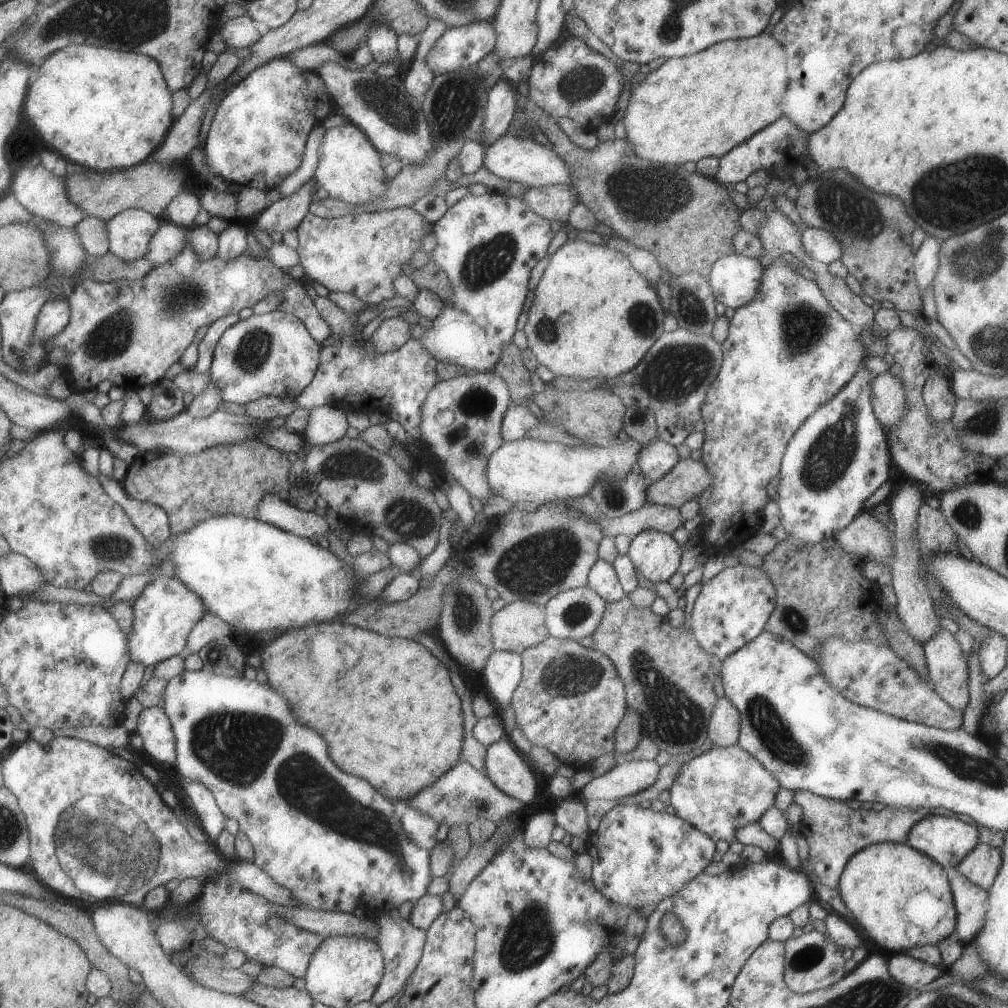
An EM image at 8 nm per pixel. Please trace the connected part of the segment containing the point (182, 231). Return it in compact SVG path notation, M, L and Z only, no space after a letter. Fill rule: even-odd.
M165 222L149 239L147 252L144 254L153 266L171 260L188 244L188 233L185 227Z

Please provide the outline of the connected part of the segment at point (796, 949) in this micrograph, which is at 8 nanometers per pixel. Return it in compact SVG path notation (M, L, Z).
M812 930L784 941L783 980L789 990L800 995L831 987L846 974L841 951L825 934Z

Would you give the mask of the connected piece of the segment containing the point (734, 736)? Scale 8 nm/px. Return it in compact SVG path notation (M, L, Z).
M727 697L717 698L706 726L706 735L715 747L738 744L739 713Z

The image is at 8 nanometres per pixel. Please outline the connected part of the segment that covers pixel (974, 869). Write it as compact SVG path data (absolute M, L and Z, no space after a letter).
M977 843L973 850L954 866L954 869L955 872L987 891L994 881L1000 864L1000 849L991 848L991 845L985 843Z

